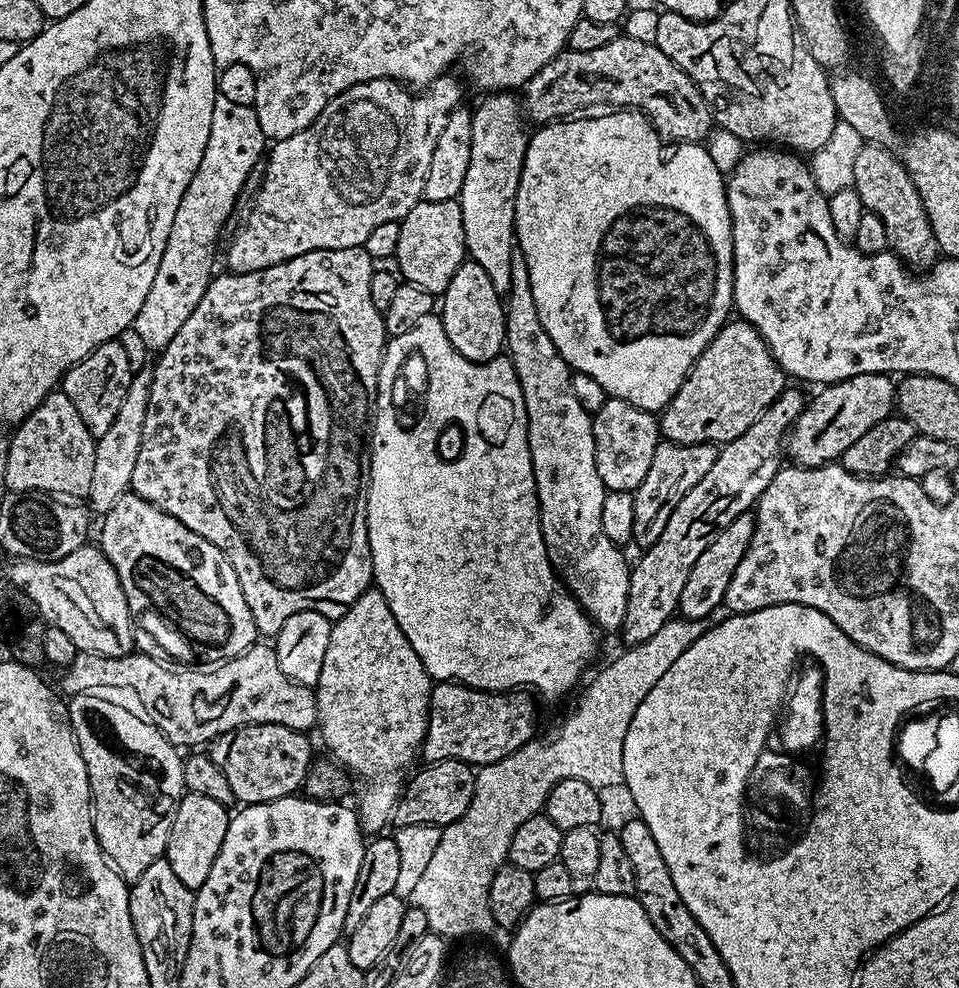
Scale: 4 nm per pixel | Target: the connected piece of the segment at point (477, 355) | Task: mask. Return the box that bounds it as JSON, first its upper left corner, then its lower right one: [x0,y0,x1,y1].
[442,262,506,364]

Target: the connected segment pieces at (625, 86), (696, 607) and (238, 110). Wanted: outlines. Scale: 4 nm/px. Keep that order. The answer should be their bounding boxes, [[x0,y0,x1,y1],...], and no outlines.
[[522,34,714,142],[678,511,756,620],[133,95,266,350]]

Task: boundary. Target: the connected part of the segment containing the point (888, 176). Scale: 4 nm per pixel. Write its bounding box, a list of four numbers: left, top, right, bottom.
[854,143,941,269]

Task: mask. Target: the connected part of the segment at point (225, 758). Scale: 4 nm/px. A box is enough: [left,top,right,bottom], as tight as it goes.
[210,724,313,805]

